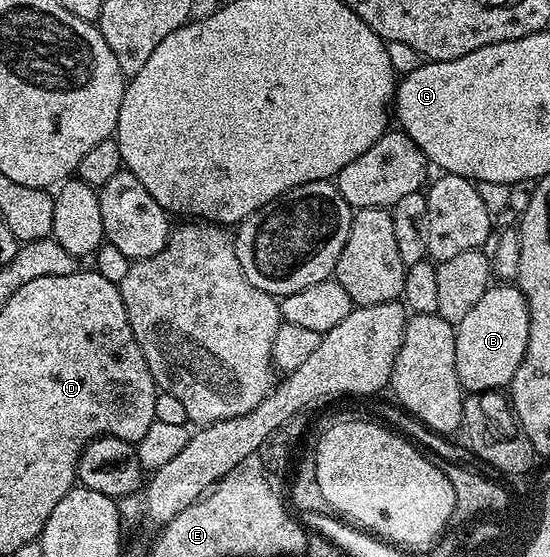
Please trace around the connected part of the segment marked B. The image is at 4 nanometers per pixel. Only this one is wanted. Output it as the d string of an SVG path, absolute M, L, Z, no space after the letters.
M510 282L495 283L472 306L471 312L456 326L456 374L460 378L463 389L467 393L493 392L505 389L512 382L516 370L526 353L528 346L528 330L530 329L530 314L526 311L526 299L522 292Z

